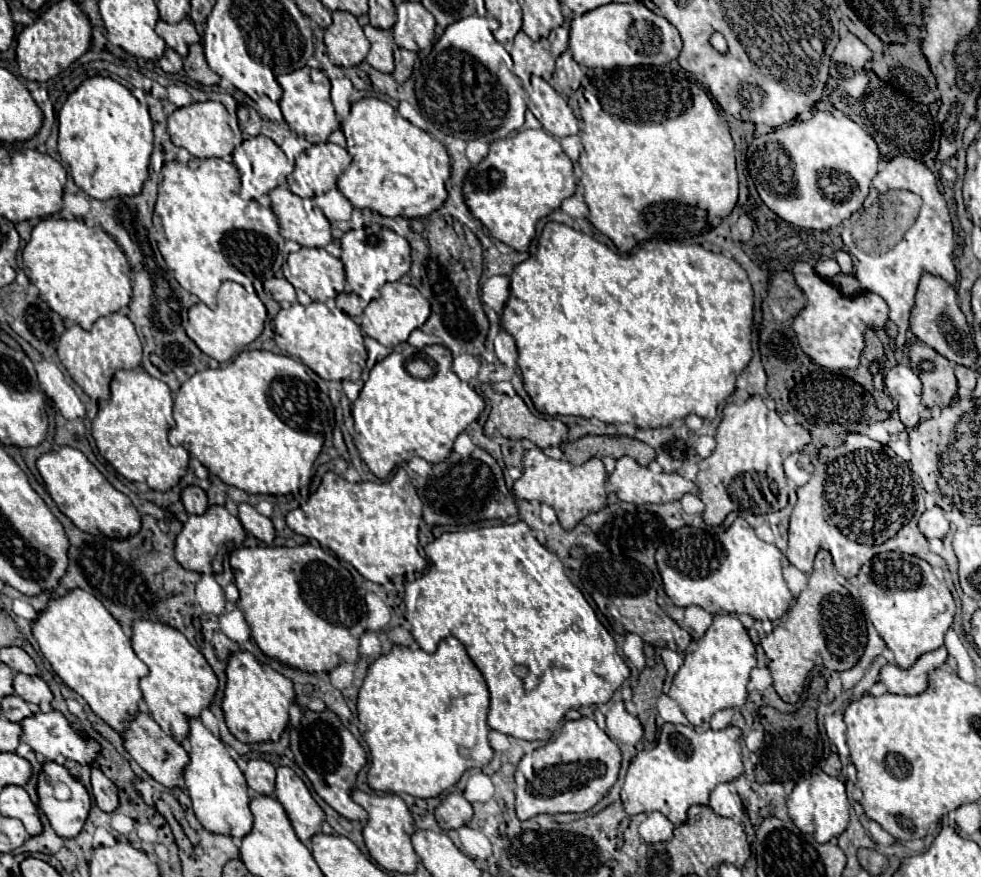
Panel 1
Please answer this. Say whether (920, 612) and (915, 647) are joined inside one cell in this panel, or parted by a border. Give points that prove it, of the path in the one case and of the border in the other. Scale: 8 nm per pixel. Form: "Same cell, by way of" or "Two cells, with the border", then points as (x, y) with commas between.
Same cell, by way of (917, 630)

